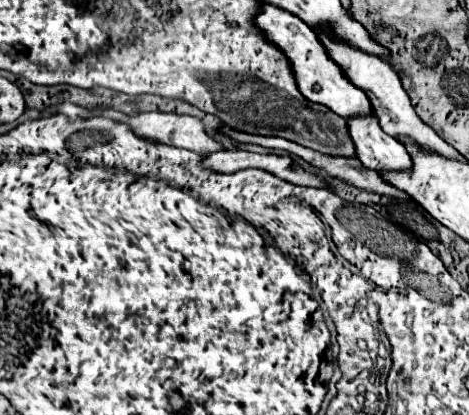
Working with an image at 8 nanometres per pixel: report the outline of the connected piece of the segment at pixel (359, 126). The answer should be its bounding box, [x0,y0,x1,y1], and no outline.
[347,113,409,171]

